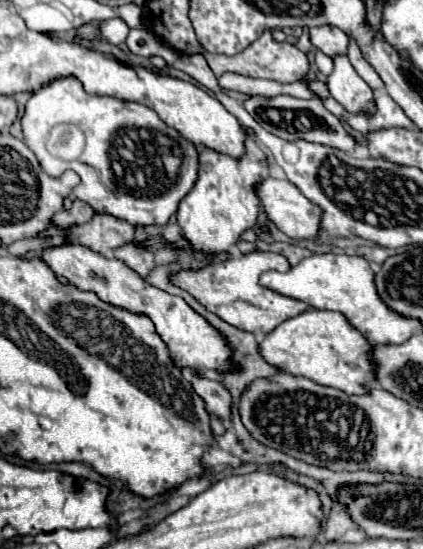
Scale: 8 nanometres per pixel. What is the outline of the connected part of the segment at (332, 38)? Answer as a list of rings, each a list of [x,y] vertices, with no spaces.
[[[322,25],[322,27],[310,27],[308,35],[310,35],[310,43],[318,51],[322,51],[322,53],[326,53],[330,57],[346,53],[348,37],[338,27],[326,27],[326,25]]]

